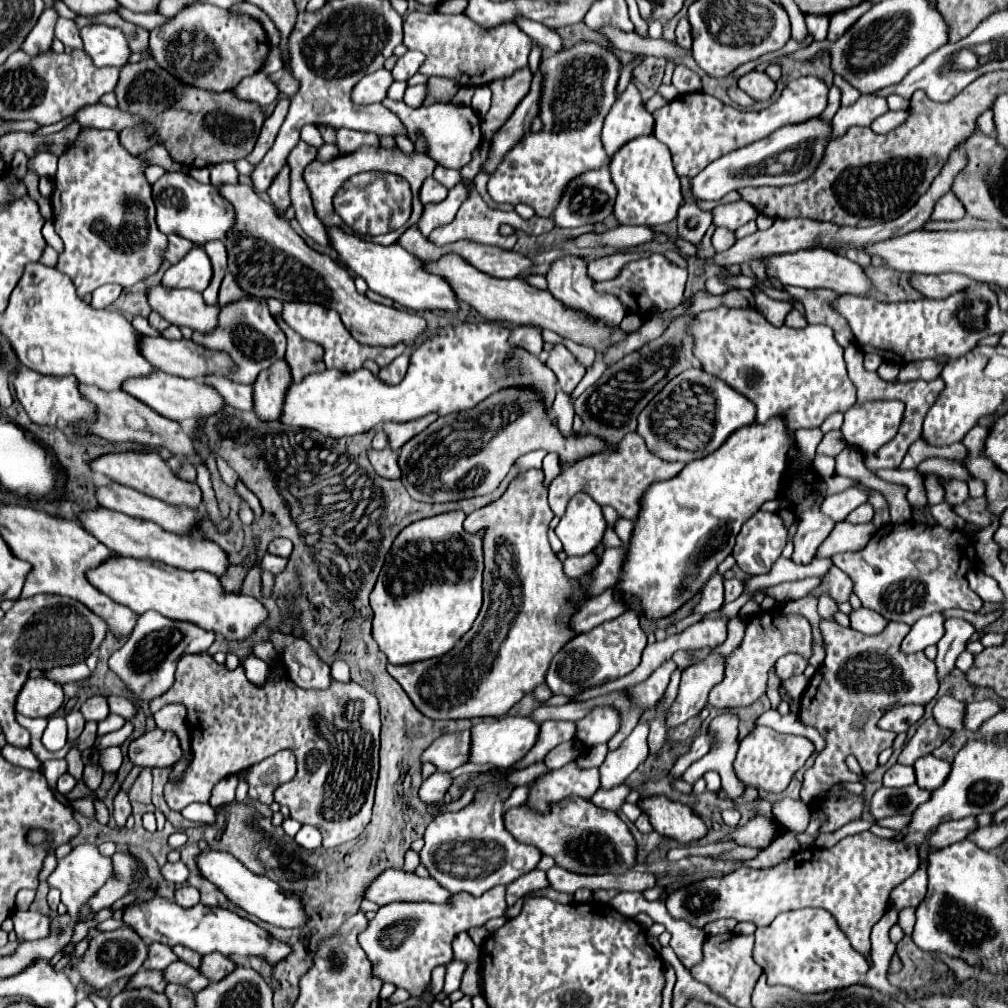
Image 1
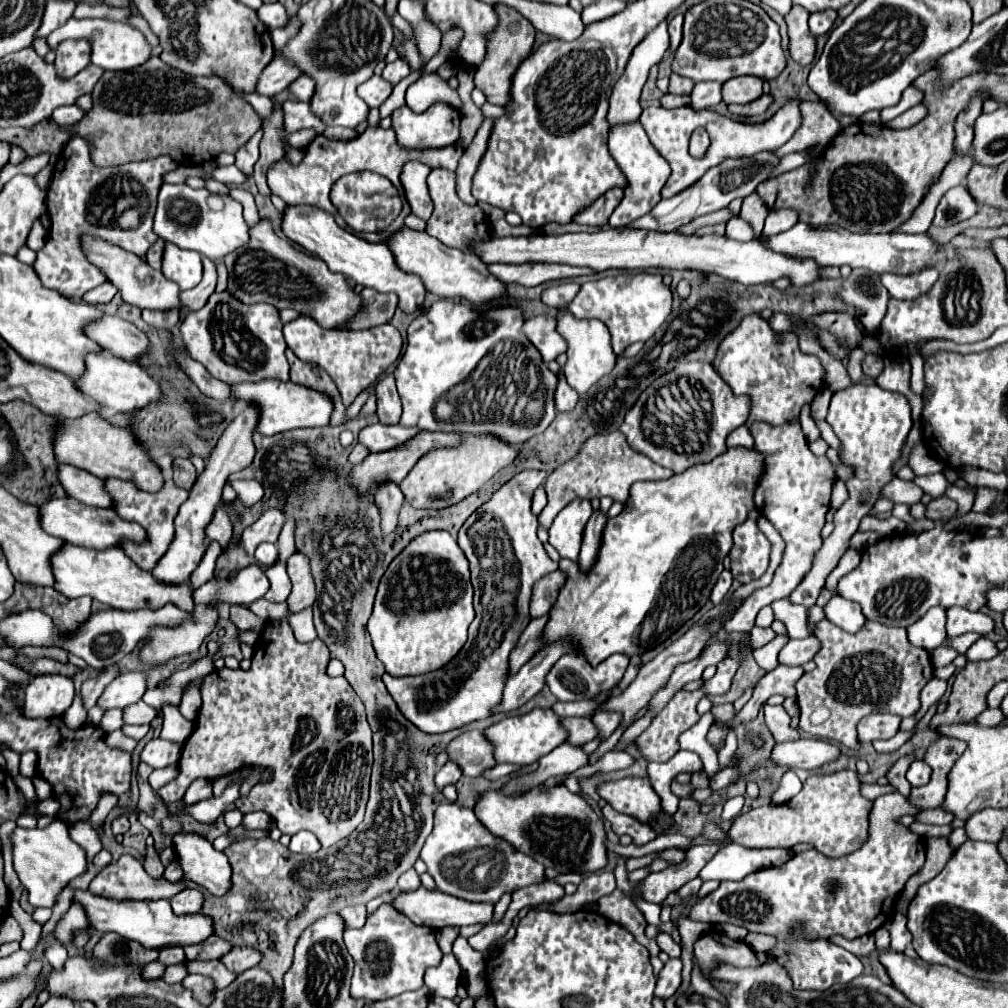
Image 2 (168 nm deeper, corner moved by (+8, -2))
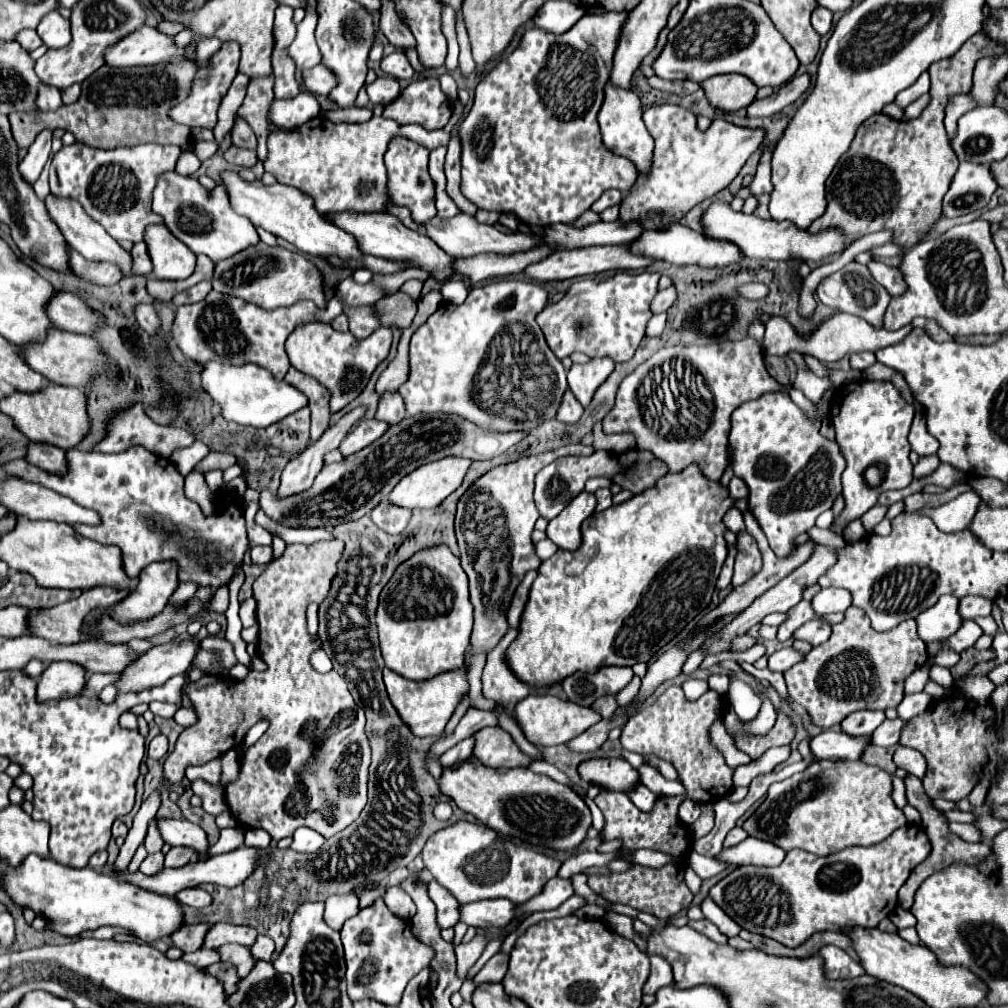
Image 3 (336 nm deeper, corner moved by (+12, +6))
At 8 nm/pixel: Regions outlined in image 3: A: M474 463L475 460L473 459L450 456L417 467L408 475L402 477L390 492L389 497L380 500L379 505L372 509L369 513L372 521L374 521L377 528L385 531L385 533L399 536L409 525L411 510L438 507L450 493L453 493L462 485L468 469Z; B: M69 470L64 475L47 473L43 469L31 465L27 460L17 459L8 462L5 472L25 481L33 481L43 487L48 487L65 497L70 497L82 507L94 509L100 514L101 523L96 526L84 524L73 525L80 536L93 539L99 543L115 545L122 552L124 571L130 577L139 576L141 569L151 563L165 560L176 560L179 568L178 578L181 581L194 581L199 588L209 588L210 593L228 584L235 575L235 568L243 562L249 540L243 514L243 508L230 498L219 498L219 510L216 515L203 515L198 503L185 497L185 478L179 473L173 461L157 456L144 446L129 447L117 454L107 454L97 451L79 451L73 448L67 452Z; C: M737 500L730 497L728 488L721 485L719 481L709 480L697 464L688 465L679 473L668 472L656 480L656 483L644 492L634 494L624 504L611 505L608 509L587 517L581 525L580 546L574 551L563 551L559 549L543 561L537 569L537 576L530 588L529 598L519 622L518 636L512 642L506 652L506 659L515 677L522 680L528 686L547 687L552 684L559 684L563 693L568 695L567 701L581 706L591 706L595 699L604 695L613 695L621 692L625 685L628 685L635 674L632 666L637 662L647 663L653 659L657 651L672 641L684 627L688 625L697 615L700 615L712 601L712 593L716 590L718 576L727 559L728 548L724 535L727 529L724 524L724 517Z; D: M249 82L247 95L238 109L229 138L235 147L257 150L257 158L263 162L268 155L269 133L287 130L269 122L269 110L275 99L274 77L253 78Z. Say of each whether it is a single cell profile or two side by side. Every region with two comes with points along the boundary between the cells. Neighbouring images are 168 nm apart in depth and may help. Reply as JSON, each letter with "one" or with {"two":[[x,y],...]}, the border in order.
{"A":{"two":[[387,499],[400,507],[406,507],[410,510]]},"B":"one","C":{"two":[[630,668],[628,666],[608,664],[594,672],[572,672],[558,683]]},"D":{"two":[[237,114],[252,129],[256,137],[257,149]]}}

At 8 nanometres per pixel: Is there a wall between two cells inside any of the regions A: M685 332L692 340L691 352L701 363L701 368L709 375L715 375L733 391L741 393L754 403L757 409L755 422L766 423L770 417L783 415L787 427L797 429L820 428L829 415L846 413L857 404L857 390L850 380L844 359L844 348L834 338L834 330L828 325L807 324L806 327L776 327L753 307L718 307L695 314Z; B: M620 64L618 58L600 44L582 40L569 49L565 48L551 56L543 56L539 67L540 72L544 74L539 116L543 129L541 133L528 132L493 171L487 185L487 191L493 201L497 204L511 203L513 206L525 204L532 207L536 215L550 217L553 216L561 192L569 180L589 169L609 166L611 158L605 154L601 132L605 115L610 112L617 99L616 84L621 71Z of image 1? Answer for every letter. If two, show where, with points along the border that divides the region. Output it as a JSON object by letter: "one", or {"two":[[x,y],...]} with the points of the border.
{"A":"one","B":"one"}

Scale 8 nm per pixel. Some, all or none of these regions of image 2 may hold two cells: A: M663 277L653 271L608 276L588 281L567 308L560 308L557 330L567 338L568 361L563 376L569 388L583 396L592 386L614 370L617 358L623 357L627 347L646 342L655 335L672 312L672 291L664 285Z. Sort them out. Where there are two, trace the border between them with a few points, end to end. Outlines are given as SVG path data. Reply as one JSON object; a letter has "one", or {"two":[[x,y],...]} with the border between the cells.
{"A":{"two":[[567,308],[577,319],[599,319],[608,329],[611,349],[617,357]]}}

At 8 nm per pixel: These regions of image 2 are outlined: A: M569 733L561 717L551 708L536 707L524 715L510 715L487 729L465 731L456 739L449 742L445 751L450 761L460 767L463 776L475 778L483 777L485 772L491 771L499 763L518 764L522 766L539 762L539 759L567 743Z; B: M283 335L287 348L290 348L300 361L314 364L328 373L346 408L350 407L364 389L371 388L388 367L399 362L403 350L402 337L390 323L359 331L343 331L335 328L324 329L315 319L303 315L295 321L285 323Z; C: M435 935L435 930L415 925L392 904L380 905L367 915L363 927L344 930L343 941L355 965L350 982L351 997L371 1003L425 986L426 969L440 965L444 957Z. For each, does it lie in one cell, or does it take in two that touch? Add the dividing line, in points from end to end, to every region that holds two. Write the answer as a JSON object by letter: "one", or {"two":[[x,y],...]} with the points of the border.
{"A":{"two":[[485,730],[484,733],[487,739],[494,746],[494,758],[497,763]]},"B":"one","C":"one"}

